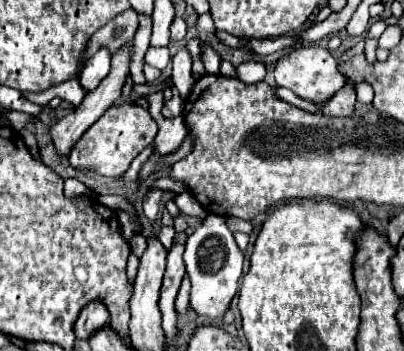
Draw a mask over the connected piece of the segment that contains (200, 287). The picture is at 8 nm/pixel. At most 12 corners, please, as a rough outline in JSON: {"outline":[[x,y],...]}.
{"outline":[[226,218],[186,240],[190,306],[216,322],[238,292],[244,254]]}

